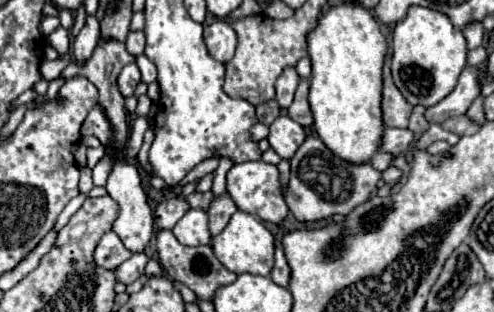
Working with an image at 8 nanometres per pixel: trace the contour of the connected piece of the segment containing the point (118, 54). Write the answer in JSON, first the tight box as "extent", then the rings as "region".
{"extent":[61,40,136,146],"region":[[[100,40],[100,44],[96,46],[96,52],[92,54],[92,58],[79,67],[75,62],[71,62],[64,69],[61,77],[72,78],[76,75],[86,76],[88,80],[92,80],[92,84],[96,84],[98,88],[98,102],[104,106],[104,112],[112,124],[112,130],[116,132],[116,146],[124,146],[126,140],[128,140],[128,124],[126,124],[126,110],[124,110],[124,96],[120,96],[120,90],[118,90],[118,76],[120,76],[120,68],[124,68],[126,64],[134,62],[136,58],[132,54],[128,54],[126,46],[124,44],[116,44],[116,40]]]}

